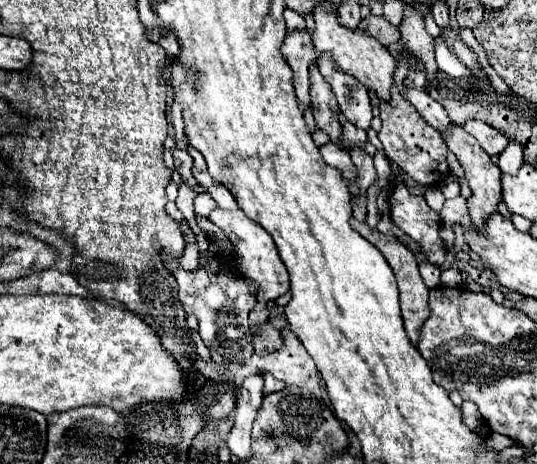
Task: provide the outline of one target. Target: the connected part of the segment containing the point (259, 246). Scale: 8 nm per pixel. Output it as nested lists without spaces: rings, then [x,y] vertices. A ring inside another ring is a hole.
[[[189,145],[187,151],[193,158],[192,175],[197,182],[208,192],[210,190],[212,198],[223,198],[215,199],[218,207],[210,213],[208,219],[210,219],[214,225],[218,225],[218,227],[226,233],[226,237],[230,237],[230,241],[234,243],[236,263],[238,263],[240,273],[242,273],[244,277],[250,277],[250,279],[252,279],[254,283],[258,283],[258,287],[260,287],[260,293],[258,293],[258,299],[260,299],[260,301],[256,303],[254,311],[252,311],[250,317],[248,317],[248,321],[250,321],[250,333],[256,335],[256,333],[258,333],[258,327],[260,327],[262,323],[266,323],[268,317],[270,317],[268,301],[270,301],[270,299],[276,299],[276,297],[280,297],[280,295],[284,295],[284,293],[288,291],[288,271],[286,271],[286,267],[284,267],[284,263],[282,263],[282,259],[280,259],[280,255],[278,255],[278,251],[276,251],[276,247],[274,247],[274,241],[270,239],[270,233],[268,233],[266,229],[262,229],[258,223],[254,223],[252,219],[248,219],[248,217],[244,215],[244,211],[238,209],[233,195],[228,190],[225,190],[222,184],[216,183],[210,177],[206,162],[198,150]],[[258,305],[264,305],[264,307],[258,309]]]

